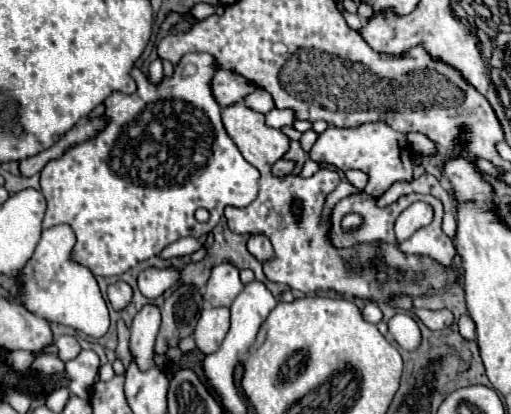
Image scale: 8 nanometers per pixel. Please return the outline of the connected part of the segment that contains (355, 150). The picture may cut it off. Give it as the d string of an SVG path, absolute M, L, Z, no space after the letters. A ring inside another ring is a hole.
M374 122L364 124L360 128L326 128L324 134L318 136L316 144L310 150L310 158L318 164L328 164L338 172L346 172L350 168L362 170L368 174L366 192L370 196L382 196L392 182L406 182L413 179L414 164L410 155L410 148L406 135L392 130L388 124Z

